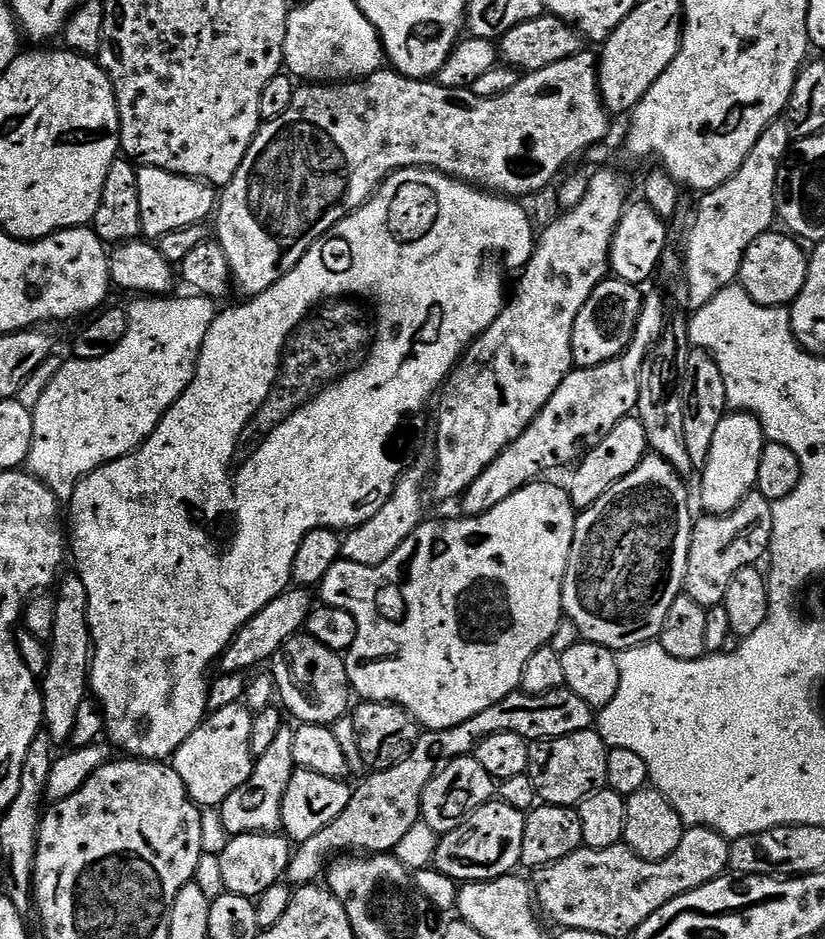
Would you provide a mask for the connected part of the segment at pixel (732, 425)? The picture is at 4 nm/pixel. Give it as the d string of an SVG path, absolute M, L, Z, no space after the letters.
M729 411L718 422L718 431L714 433L714 442L710 446L710 458L706 458L700 476L700 500L704 503L703 511L713 516L726 516L733 512L743 500L754 491L758 482L758 462L762 462L762 450L766 437L758 418L750 412Z

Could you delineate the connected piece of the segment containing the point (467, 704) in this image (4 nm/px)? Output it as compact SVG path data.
M533 482L520 488L510 498L498 502L494 510L490 510L481 516L464 516L460 520L432 520L425 519L378 566L362 566L358 562L350 562L341 558L326 570L326 578L318 585L318 600L325 608L341 608L350 614L354 614L354 622L358 622L358 638L354 638L354 646L346 654L348 666L348 681L352 684L352 691L361 701L373 700L374 702L386 702L397 704L410 713L421 729L433 732L434 730L446 730L450 726L458 726L474 714L482 714L494 702L502 702L502 698L511 696L520 688L522 682L522 670L526 670L526 662L534 655L534 650L548 646L552 639L558 636L560 620L565 619L564 579L566 578L566 566L570 562L570 550L574 542L574 530L576 529L576 517L578 510L572 504L568 496L567 487L556 484L544 484L545 482Z

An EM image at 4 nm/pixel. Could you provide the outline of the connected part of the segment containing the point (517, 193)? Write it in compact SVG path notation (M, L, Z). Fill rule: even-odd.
M581 50L574 58L566 58L562 62L554 62L537 72L530 72L519 77L513 88L505 90L501 96L479 96L479 91L470 88L447 88L433 82L431 79L412 80L395 70L381 70L364 77L362 80L351 82L308 82L297 87L294 102L290 102L290 110L286 114L278 114L278 118L265 120L261 123L246 158L242 158L242 166L234 174L234 178L223 189L218 200L218 207L214 212L216 220L215 239L220 241L222 250L226 254L226 262L232 271L232 282L237 289L241 288L245 297L260 296L270 286L274 286L322 238L330 229L342 222L351 212L358 211L362 205L375 194L377 188L384 183L384 179L393 172L401 172L403 168L433 168L456 180L462 180L509 198L535 197L537 192L549 187L552 179L559 174L560 168L567 166L571 160L576 160L587 148L600 144L608 136L608 119L610 113L604 106L604 99L600 96L600 78L598 75L598 56L595 51Z

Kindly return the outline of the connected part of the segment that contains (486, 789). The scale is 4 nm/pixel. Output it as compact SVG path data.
M475 755L454 758L424 787L420 803L420 819L423 824L430 826L430 830L443 834L462 826L462 822L467 816L474 814L474 810L492 803L497 797L523 813L527 813L538 804L534 782L530 782L528 775L498 783L493 776L486 774L482 762L478 762Z

